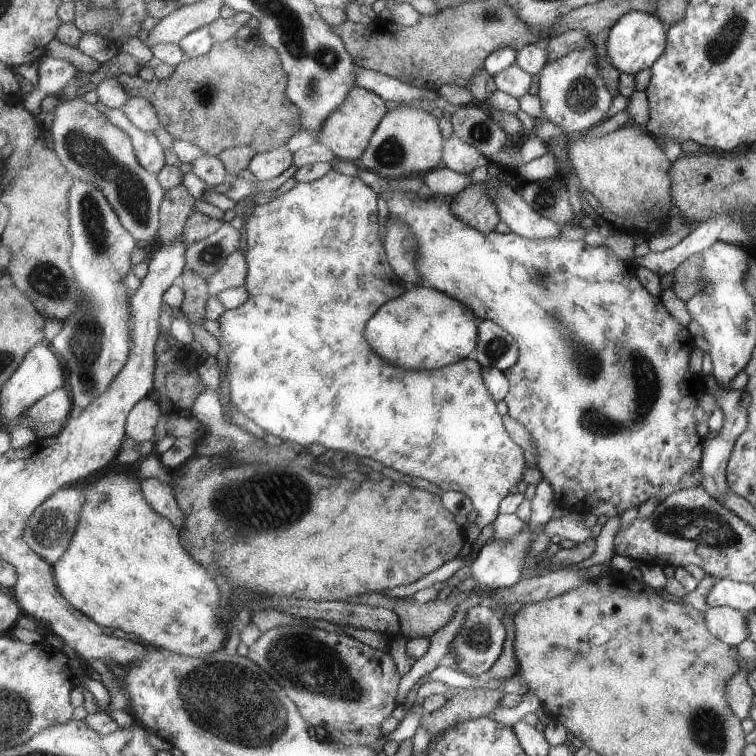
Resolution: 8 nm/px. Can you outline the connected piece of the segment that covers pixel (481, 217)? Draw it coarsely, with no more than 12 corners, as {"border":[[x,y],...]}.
{"border":[[473,182],[451,203],[453,214],[491,234],[501,222],[485,183]]}

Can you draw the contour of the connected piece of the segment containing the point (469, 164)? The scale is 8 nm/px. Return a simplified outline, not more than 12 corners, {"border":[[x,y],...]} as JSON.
{"border":[[457,136],[446,139],[442,162],[470,177],[490,164],[484,154]]}

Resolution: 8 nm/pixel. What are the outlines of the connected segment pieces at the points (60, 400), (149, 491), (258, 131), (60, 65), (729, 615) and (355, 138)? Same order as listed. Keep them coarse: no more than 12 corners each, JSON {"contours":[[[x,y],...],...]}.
{"contours":[[[68,388],[44,396],[27,412],[36,423],[68,423]],[[146,478],[142,489],[150,505],[179,529],[185,515],[171,484]],[[231,37],[118,77],[176,140],[266,153],[302,129],[279,51]],[[48,55],[38,63],[38,84],[23,95],[36,111],[57,96],[78,71]],[[705,612],[709,632],[731,646],[750,638],[748,613]],[[351,89],[322,122],[319,142],[357,160],[388,113],[374,91]]]}

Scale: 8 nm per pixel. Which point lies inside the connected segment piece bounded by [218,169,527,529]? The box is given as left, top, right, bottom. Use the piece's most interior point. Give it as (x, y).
(299, 365)

